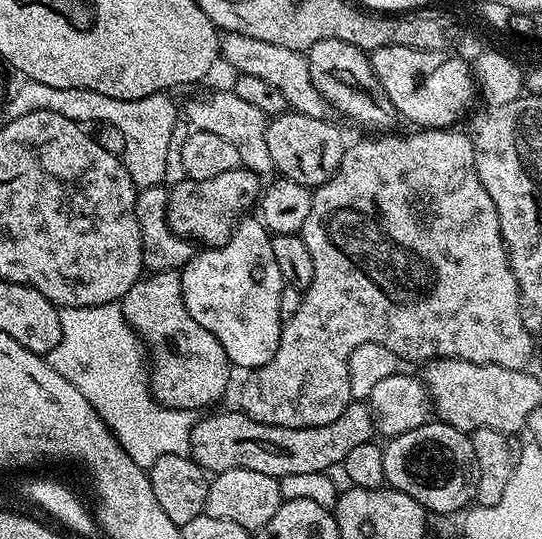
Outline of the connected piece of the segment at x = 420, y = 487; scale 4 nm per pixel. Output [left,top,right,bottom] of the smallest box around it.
[384,420,476,514]

